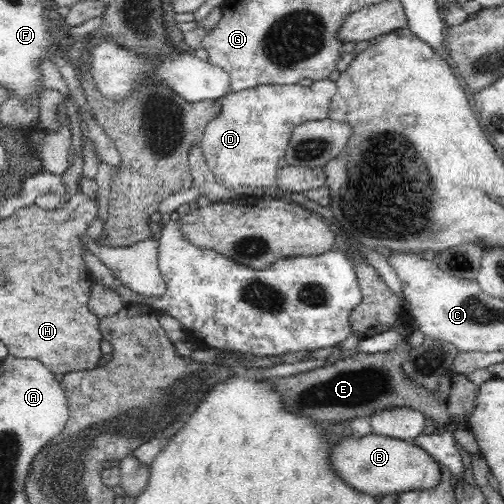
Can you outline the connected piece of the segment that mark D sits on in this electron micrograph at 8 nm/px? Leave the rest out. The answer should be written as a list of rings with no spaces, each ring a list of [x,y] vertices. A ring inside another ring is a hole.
[[[322,79],[310,86],[260,85],[248,90],[226,93],[221,100],[221,113],[202,132],[200,145],[208,169],[218,184],[224,186],[272,186],[278,174],[278,161],[285,158],[287,146],[295,127],[304,122],[325,120],[330,116],[332,97],[336,94],[334,81]]]

